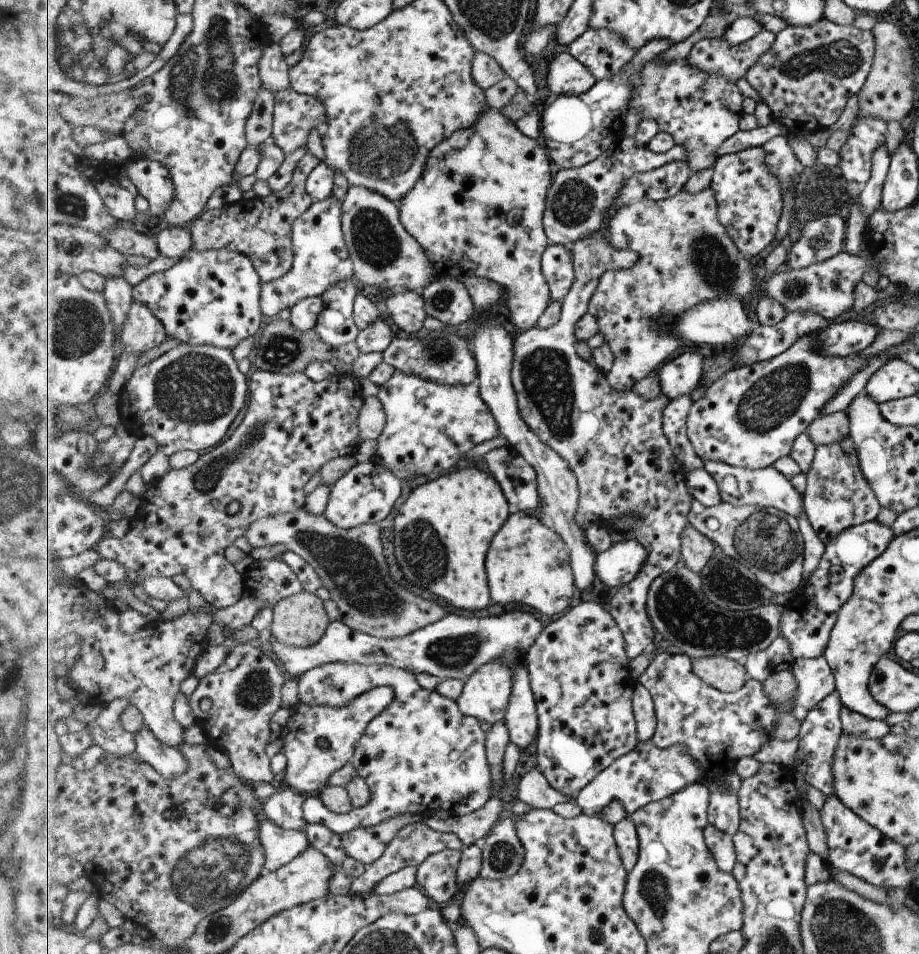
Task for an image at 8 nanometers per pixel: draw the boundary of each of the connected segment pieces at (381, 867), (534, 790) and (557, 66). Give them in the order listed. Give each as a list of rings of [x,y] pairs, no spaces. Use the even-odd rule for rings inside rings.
[[[409,822],[394,836],[383,856],[373,864],[366,866],[365,872],[354,879],[351,893],[370,895],[374,892],[374,886],[379,885],[390,874],[396,873],[405,867],[418,867],[422,862],[427,861],[432,854],[445,849],[463,850],[464,848],[464,842],[453,832],[437,832],[437,830],[429,828],[425,822]]]
[[[537,766],[515,782],[512,798],[525,801],[533,809],[551,809],[555,808],[559,802],[572,800],[570,796],[552,787],[543,771]]]
[[[569,52],[559,53],[550,59],[546,78],[553,96],[582,96],[595,85],[595,75]]]

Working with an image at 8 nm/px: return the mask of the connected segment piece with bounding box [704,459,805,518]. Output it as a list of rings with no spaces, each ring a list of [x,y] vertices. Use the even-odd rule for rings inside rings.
[[[715,459],[704,460],[705,466],[718,482],[721,488],[721,482],[725,484],[725,478],[735,478],[738,485],[739,496],[731,496],[727,490],[721,489],[722,500],[735,503],[736,505],[753,505],[760,507],[777,507],[787,514],[799,518],[805,512],[804,493],[795,490],[791,484],[790,478],[787,478],[782,472],[779,472],[774,466],[762,469],[741,468],[730,465],[725,461]]]

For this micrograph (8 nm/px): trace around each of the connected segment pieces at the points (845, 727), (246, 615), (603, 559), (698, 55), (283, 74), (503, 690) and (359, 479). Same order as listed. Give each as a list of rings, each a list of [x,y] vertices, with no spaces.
[[[843,706],[840,708],[838,715],[842,732],[849,736],[878,739],[889,733],[884,720],[865,718],[863,715]]]
[[[271,559],[254,561],[251,566],[245,571],[245,592],[242,599],[233,606],[226,609],[215,609],[211,607],[211,610],[216,616],[216,622],[225,626],[225,632],[230,633],[233,628],[241,628],[241,626],[247,626],[252,624],[253,619],[257,616],[257,613],[267,605],[274,605],[277,602],[281,602],[283,598],[300,593],[304,590],[304,584],[300,581],[298,574],[293,570],[292,566],[289,566],[283,559]]]
[[[635,538],[617,541],[596,558],[596,575],[602,586],[620,588],[641,572],[648,553]]]
[[[764,30],[740,45],[732,45],[725,38],[705,39],[694,44],[688,59],[709,74],[723,75],[737,83],[762,54],[773,48],[777,37],[777,34]]]
[[[270,41],[260,60],[262,85],[271,92],[278,93],[292,87],[290,70],[280,43]]]
[[[500,660],[484,664],[465,683],[464,692],[456,700],[460,709],[492,725],[503,721],[514,692],[515,674]]]
[[[370,458],[366,462],[358,462],[331,487],[330,499],[323,515],[342,529],[357,528],[365,523],[380,523],[393,512],[401,496],[402,480],[377,460]]]

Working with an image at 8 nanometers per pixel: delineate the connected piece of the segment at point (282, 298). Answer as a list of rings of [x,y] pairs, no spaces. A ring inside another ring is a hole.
[[[335,195],[322,201],[315,200],[313,206],[293,225],[294,263],[288,273],[271,282],[263,282],[261,310],[273,318],[281,310],[291,310],[304,298],[322,296],[335,283],[351,280],[354,264],[342,229],[343,202]]]

